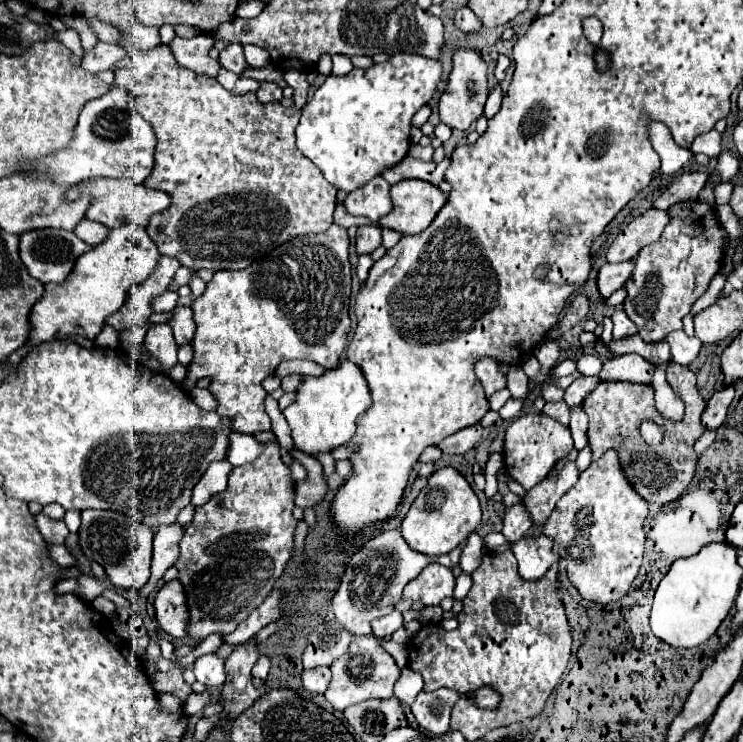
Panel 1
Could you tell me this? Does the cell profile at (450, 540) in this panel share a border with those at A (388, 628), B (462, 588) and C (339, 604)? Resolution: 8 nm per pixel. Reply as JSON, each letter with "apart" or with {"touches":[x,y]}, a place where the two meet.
{"A":"apart","B":"apart","C":{"touches":[420,551]}}

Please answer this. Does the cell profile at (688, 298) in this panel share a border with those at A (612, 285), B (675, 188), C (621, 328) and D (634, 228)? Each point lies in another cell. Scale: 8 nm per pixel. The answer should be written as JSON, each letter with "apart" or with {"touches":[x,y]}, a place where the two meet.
{"A":{"touches":[631,272]},"B":{"touches":[681,202]},"C":{"touches":[631,320]},"D":{"touches":[658,239]}}

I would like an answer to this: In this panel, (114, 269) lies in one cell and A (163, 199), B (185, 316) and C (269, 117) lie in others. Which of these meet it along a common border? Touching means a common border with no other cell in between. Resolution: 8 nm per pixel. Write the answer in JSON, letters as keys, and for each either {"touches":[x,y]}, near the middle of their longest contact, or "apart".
{"A":{"touches":[128,222]},"B":"apart","C":{"touches":[152,240]}}

